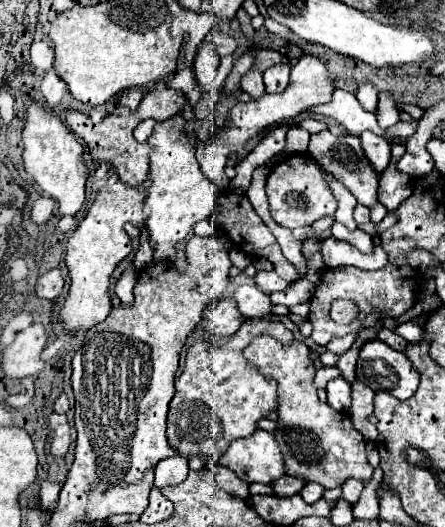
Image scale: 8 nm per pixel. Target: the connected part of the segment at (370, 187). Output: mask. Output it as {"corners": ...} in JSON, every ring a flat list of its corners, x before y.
{"corners":[[323,130,323,132,311,136,307,156,311,160,315,160,317,166,323,166,325,172,331,172,333,176,337,176,351,190,351,194,357,198,359,204,373,206,377,202,377,186,379,186,379,176,381,174,375,174,375,170,371,170,357,136,345,134,345,132,333,134,331,130]]}

